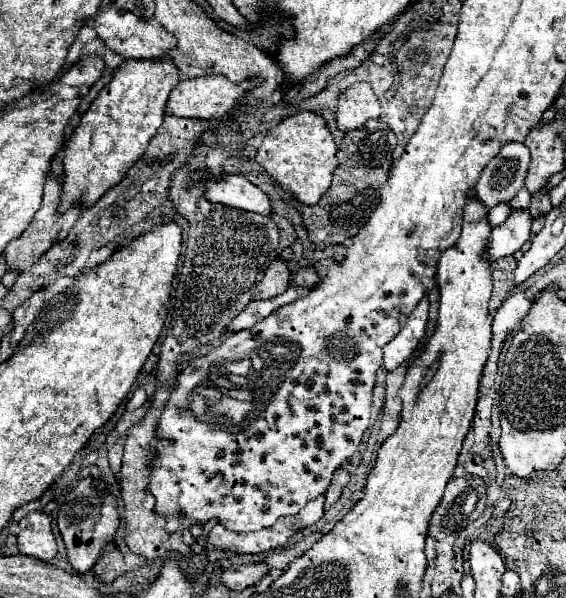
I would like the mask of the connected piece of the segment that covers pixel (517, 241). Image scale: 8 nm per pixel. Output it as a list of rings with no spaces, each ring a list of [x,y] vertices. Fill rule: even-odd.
[[[514,210],[502,226],[492,228],[490,242],[488,242],[488,258],[498,260],[502,256],[512,256],[530,238],[532,214],[530,210]]]

